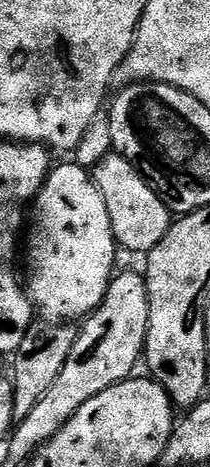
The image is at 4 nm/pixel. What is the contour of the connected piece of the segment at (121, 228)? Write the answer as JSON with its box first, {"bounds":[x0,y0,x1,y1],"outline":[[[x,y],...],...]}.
{"bounds":[91,152,174,256],"outline":[[[110,152],[91,171],[96,186],[102,192],[102,200],[106,200],[106,208],[110,212],[110,224],[117,243],[140,256],[147,255],[166,236],[168,227],[174,218],[168,206],[160,199],[155,188],[147,178],[130,165],[121,154]]]}

